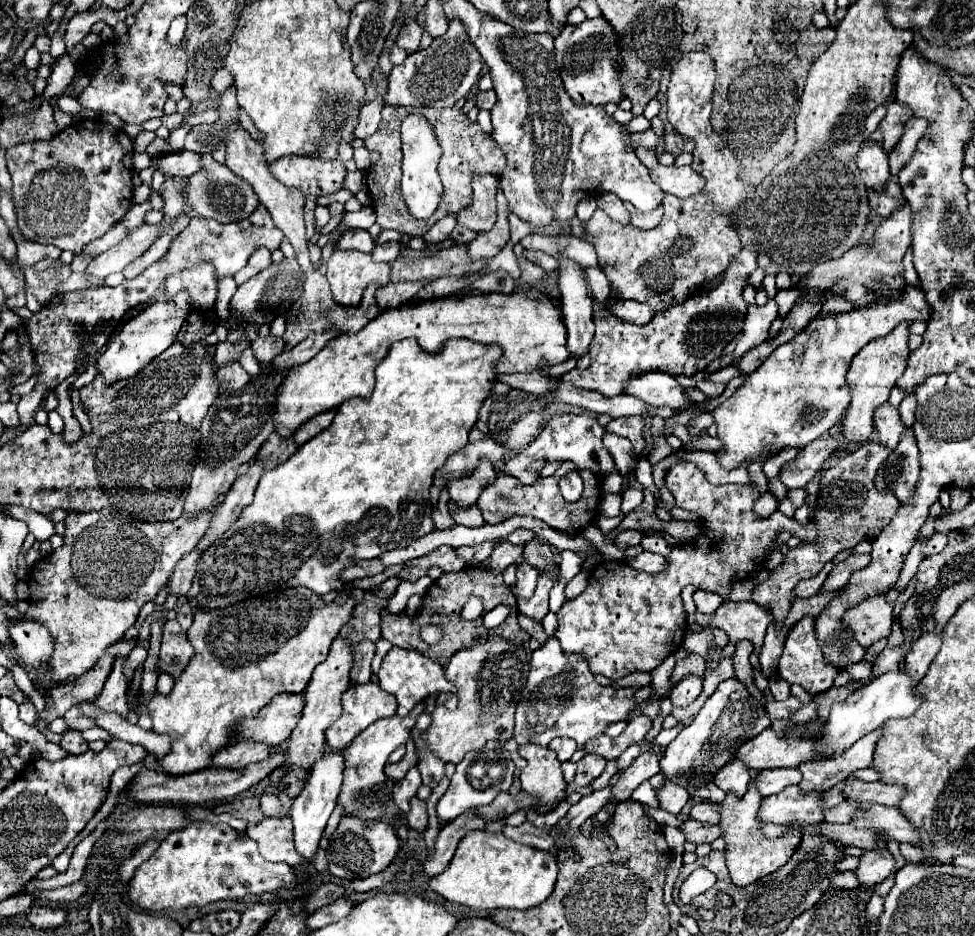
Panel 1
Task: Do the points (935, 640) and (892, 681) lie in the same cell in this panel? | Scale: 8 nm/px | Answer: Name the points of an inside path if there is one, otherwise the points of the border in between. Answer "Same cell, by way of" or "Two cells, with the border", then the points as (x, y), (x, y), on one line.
Two cells, with the border (905, 670), (907, 672), (907, 675), (912, 676), (916, 683)

